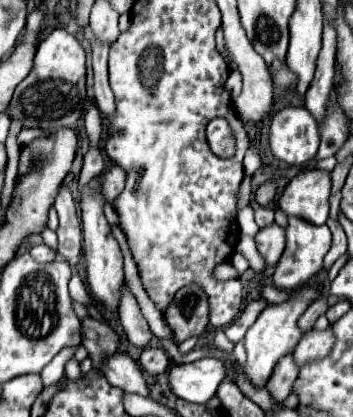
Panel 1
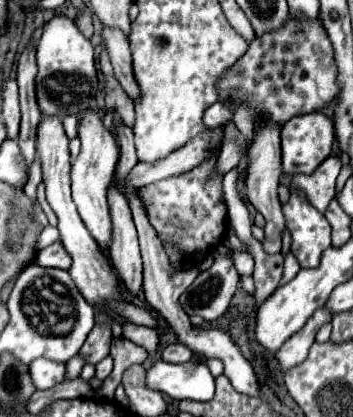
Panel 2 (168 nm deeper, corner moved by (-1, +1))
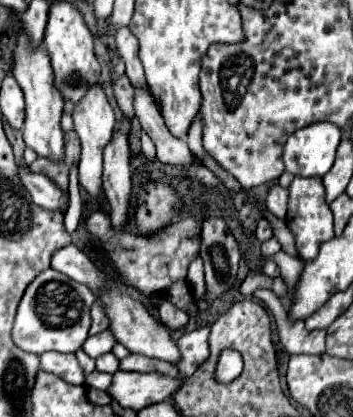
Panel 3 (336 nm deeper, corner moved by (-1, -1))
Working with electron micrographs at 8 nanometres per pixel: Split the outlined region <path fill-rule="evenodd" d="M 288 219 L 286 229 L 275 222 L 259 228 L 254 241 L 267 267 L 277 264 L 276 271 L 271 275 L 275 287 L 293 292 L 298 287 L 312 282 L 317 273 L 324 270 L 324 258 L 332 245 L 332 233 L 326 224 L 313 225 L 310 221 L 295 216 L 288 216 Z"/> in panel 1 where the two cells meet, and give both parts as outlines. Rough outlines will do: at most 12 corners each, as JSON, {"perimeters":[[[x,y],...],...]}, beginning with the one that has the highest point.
{"perimeters":[[[288,216],[271,281],[293,292],[324,270],[329,226]],[[277,223],[254,237],[267,267],[278,264],[286,247],[286,229]]]}

